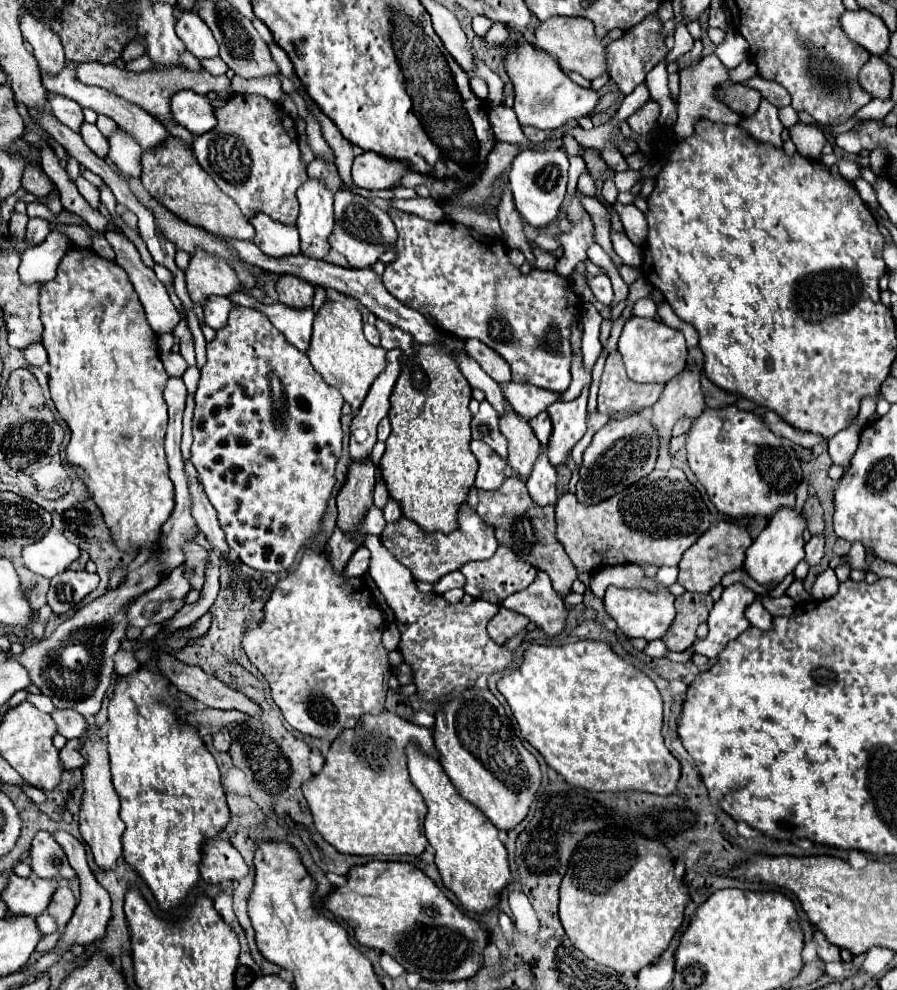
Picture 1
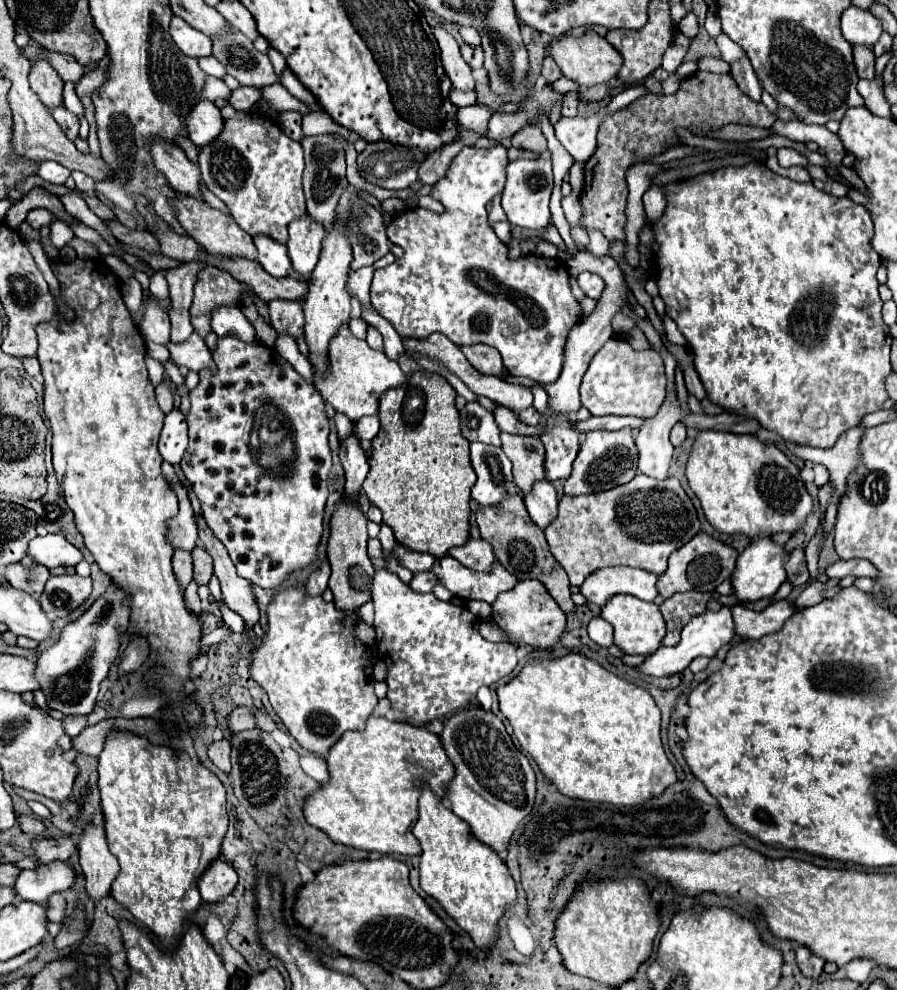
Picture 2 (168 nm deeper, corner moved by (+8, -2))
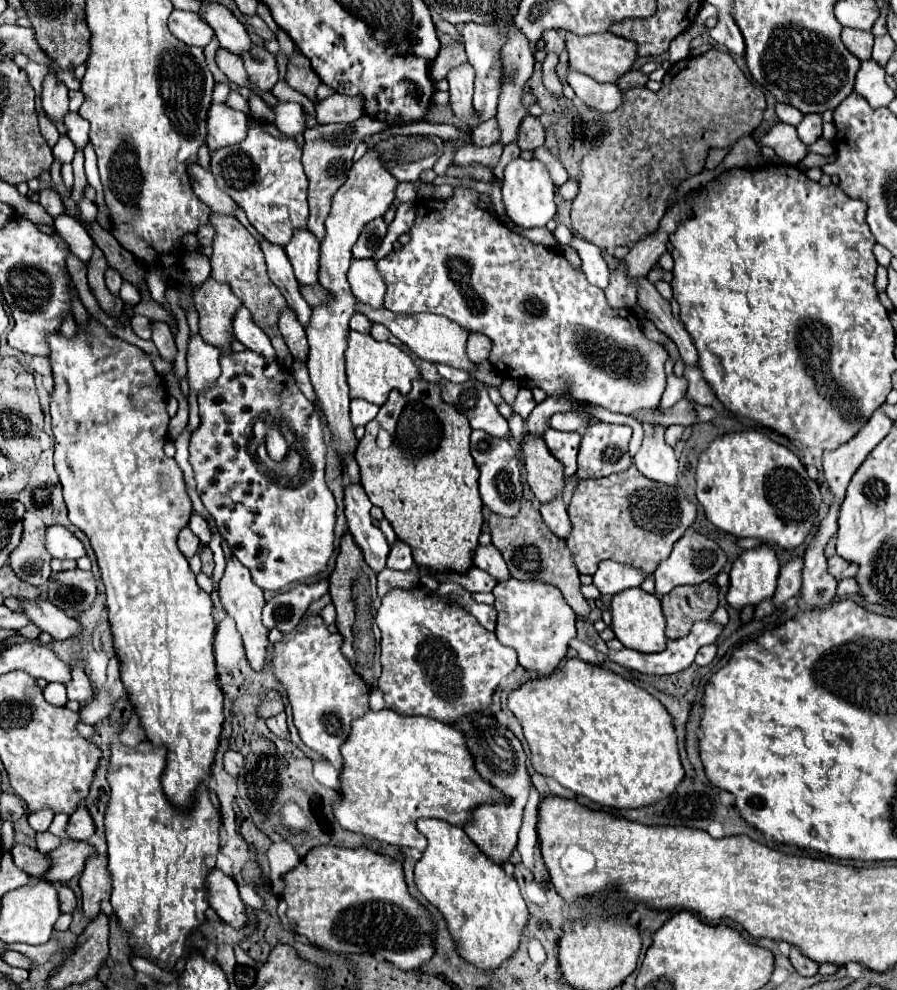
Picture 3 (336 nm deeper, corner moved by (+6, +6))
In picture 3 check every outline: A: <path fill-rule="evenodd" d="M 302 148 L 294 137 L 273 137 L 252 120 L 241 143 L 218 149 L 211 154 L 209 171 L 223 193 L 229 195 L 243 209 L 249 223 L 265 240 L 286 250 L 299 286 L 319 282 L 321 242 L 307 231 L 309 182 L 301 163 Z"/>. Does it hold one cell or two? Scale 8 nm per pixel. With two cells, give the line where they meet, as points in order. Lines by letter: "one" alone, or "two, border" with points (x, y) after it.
A: two, border (306, 230), (297, 230), (284, 247)

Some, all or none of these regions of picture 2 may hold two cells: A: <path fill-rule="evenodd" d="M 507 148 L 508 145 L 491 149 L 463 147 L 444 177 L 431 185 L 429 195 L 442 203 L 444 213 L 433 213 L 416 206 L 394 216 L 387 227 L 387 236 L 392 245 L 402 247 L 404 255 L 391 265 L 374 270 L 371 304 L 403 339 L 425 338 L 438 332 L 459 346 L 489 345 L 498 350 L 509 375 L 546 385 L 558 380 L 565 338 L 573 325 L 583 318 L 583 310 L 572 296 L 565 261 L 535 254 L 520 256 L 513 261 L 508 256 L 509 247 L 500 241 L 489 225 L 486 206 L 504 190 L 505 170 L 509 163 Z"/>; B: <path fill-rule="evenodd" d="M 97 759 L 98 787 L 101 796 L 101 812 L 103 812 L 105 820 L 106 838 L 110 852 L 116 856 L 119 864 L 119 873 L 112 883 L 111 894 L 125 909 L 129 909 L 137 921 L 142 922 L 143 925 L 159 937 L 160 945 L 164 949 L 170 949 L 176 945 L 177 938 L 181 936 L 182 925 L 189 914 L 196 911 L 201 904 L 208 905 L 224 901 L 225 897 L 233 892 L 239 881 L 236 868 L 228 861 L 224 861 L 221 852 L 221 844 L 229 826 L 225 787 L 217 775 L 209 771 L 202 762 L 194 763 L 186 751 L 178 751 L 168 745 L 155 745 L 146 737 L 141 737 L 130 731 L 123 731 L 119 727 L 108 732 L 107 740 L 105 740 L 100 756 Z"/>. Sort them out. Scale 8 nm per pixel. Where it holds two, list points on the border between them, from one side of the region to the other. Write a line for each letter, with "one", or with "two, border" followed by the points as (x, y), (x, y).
A: one
B: two, border (221, 855), (198, 877), (196, 888), (204, 903)

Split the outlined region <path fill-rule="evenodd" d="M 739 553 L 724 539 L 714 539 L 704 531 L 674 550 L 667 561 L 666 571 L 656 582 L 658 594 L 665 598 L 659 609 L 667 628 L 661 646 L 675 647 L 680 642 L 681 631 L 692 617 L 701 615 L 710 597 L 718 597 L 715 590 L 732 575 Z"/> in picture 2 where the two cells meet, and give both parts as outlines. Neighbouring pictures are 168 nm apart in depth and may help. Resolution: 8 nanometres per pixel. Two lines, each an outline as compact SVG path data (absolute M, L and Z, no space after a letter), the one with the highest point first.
M704 531L688 540L680 549L674 550L667 561L666 571L659 575L656 582L658 594L664 598L685 591L713 593L724 580L732 575L739 553L724 539L714 539Z
M685 591L685 593L679 592L672 597L665 598L664 603L659 607L667 628L661 646L675 647L678 645L682 629L688 625L692 617L701 615L705 611L710 597L718 597L718 594L716 592Z

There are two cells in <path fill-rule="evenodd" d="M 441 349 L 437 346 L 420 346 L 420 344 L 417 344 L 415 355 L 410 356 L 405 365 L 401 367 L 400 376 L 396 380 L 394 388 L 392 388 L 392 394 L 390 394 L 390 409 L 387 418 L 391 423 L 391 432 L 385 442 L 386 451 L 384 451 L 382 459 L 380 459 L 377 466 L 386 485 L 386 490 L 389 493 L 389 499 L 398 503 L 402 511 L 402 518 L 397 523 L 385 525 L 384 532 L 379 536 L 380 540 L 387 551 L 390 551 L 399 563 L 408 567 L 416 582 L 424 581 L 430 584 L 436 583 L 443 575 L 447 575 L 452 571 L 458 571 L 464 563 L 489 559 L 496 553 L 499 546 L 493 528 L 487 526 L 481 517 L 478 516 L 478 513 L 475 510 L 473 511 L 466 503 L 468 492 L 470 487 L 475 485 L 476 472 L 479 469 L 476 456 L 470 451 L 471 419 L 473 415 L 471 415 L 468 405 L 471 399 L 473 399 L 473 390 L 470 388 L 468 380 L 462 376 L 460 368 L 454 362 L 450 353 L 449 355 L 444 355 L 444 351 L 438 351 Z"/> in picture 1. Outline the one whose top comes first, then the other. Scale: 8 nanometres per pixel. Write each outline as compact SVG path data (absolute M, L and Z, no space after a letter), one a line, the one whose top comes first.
M416 345L416 353L401 367L400 376L390 394L390 409L387 415L391 423L391 432L385 442L385 450L378 463L389 493L389 499L400 505L402 516L414 521L424 533L452 533L459 529L457 516L461 505L466 503L470 487L475 485L479 464L470 451L471 419L468 405L473 390L460 368L449 355L444 355L437 346Z
M467 503L461 505L457 520L459 529L452 533L427 534L414 521L409 521L402 516L397 523L385 525L384 532L379 537L387 551L390 551L399 563L408 567L416 582L424 581L434 584L443 575L458 571L464 563L489 559L496 553L499 546L493 528L487 526Z

